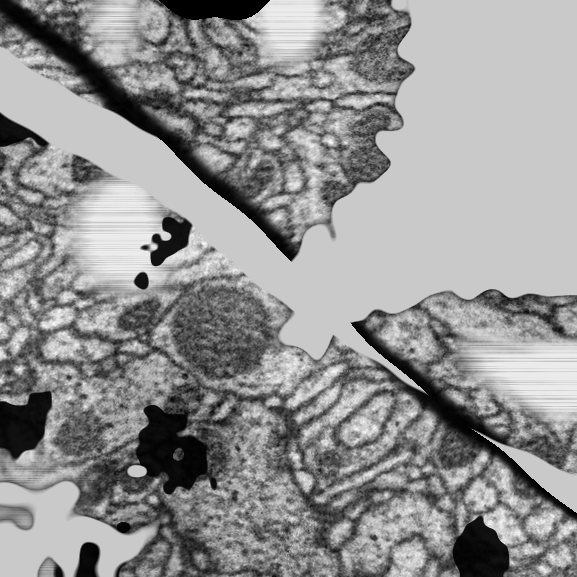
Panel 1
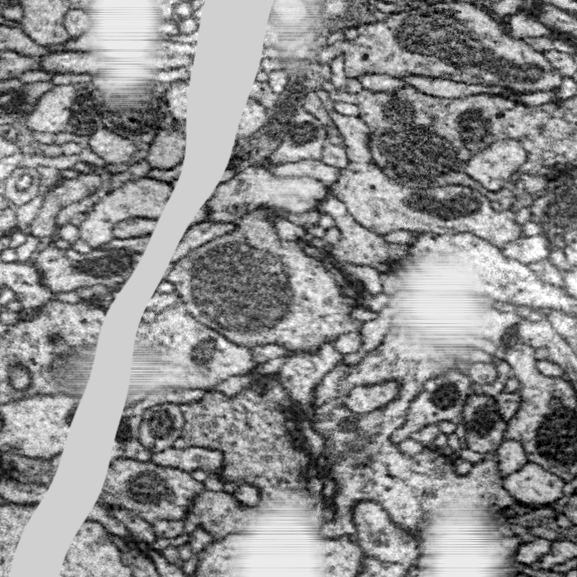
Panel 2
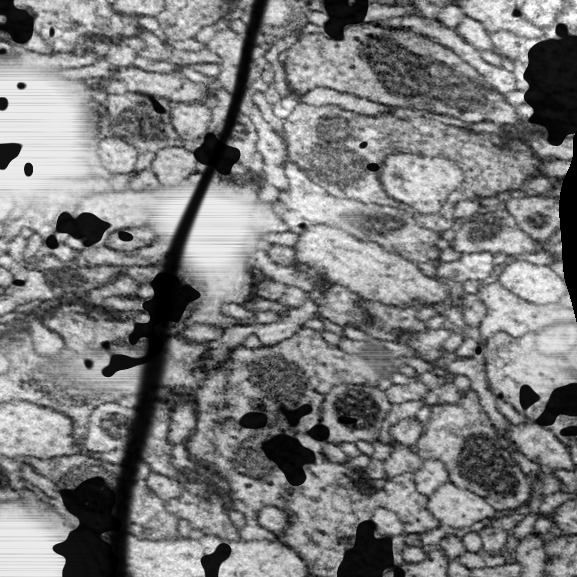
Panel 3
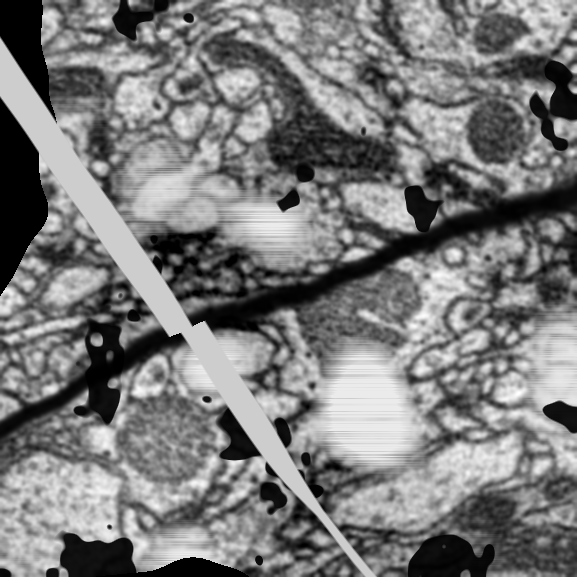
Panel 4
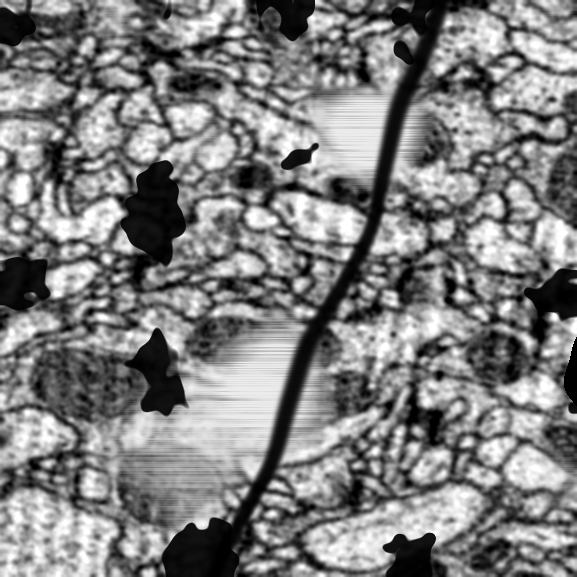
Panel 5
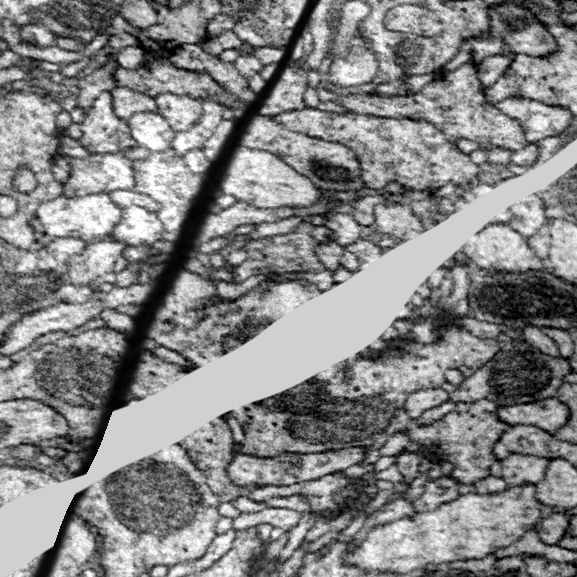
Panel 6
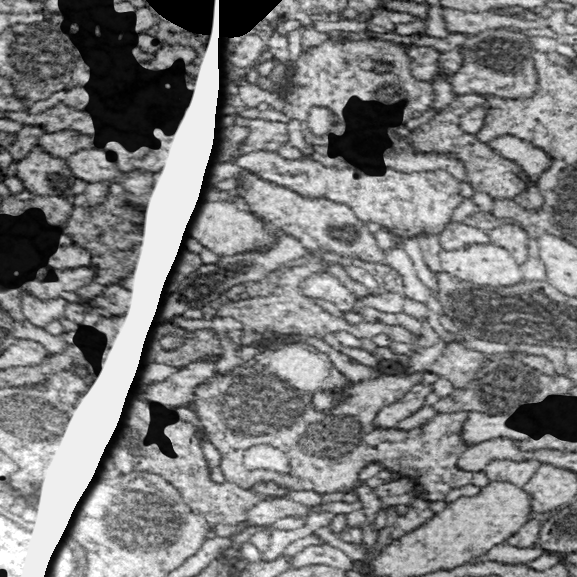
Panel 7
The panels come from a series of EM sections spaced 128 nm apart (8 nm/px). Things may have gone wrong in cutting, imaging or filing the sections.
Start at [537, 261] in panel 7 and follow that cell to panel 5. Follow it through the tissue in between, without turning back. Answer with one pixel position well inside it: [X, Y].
[521, 231]

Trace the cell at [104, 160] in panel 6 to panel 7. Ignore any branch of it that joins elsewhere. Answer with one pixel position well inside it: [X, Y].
[51, 212]

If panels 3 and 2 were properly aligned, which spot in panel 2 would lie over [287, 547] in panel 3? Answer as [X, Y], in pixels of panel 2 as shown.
[368, 534]

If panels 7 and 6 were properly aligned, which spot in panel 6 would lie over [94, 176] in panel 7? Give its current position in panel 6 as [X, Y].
[155, 140]

